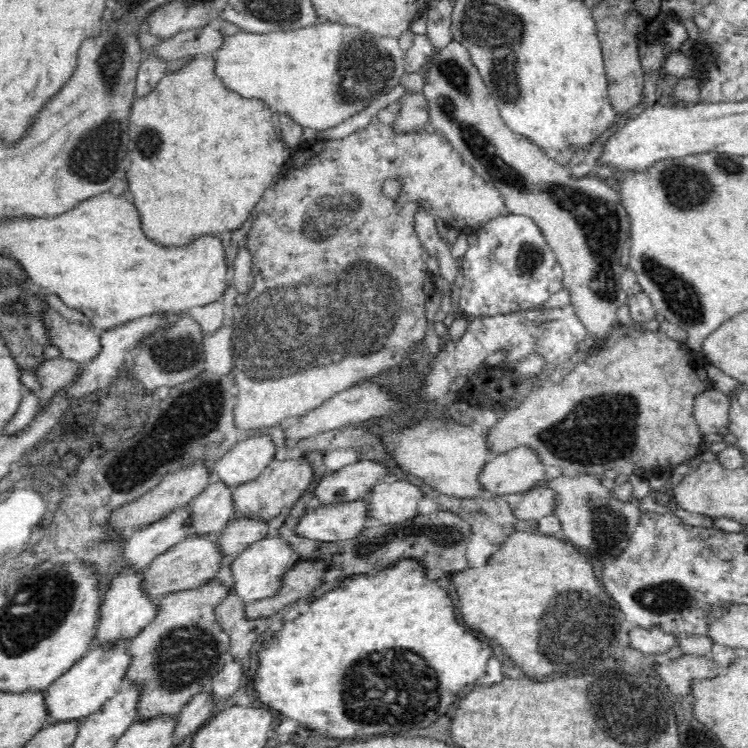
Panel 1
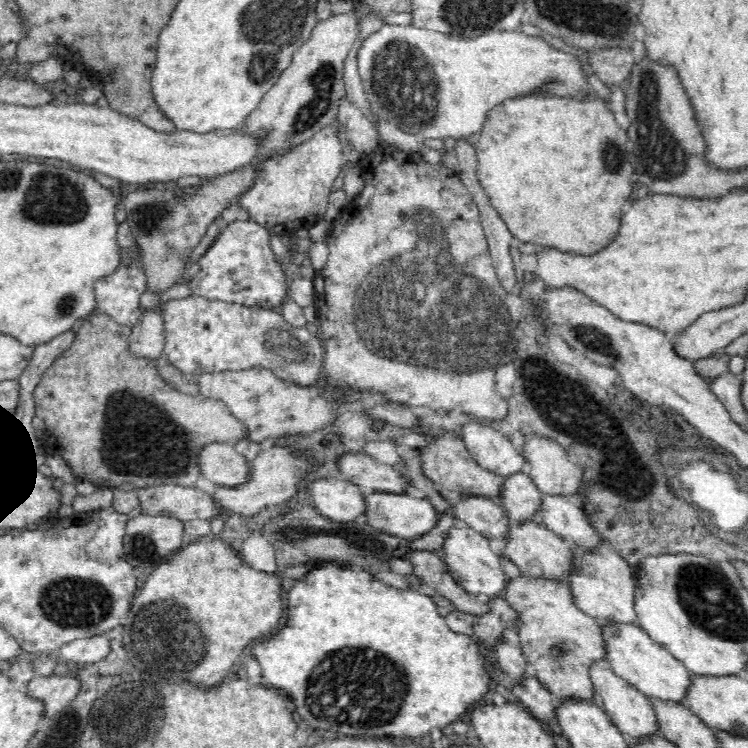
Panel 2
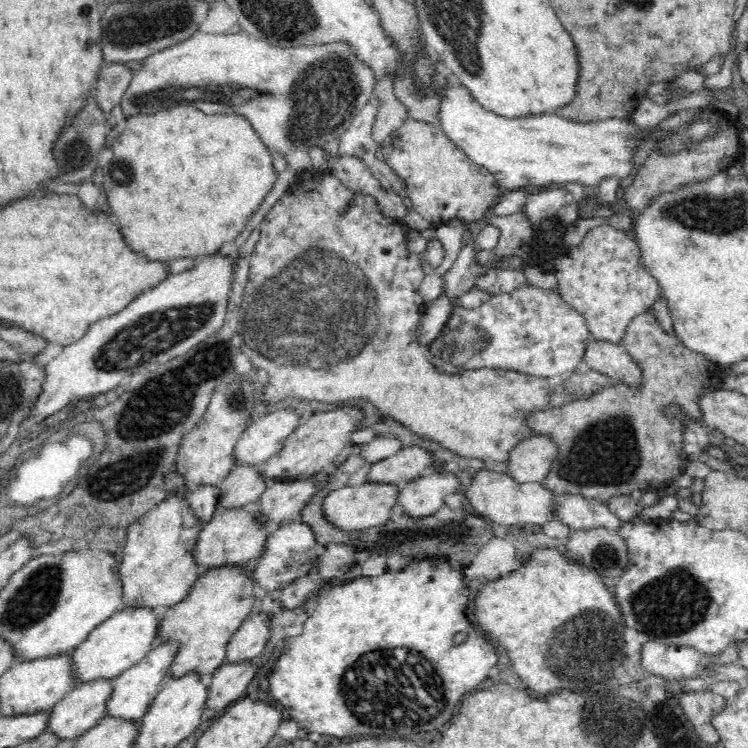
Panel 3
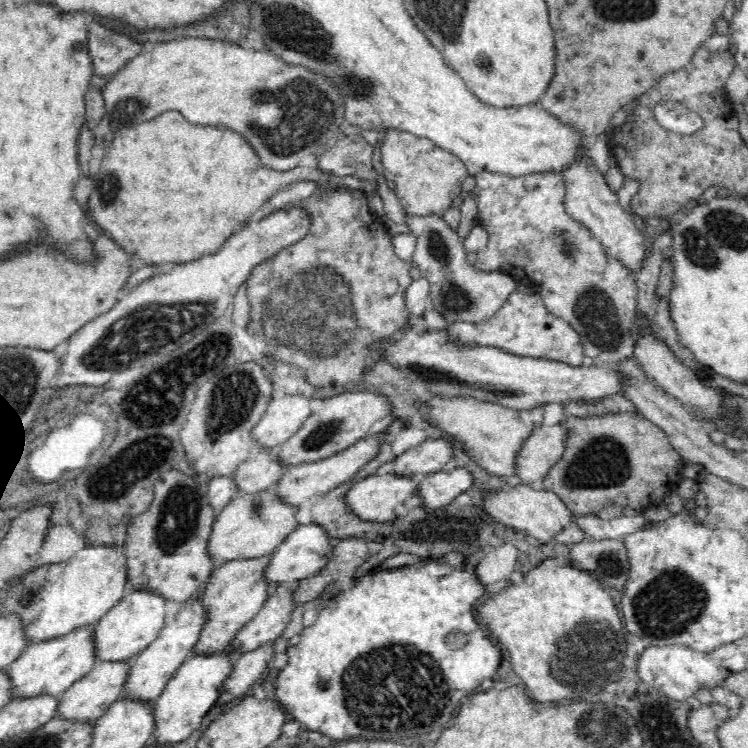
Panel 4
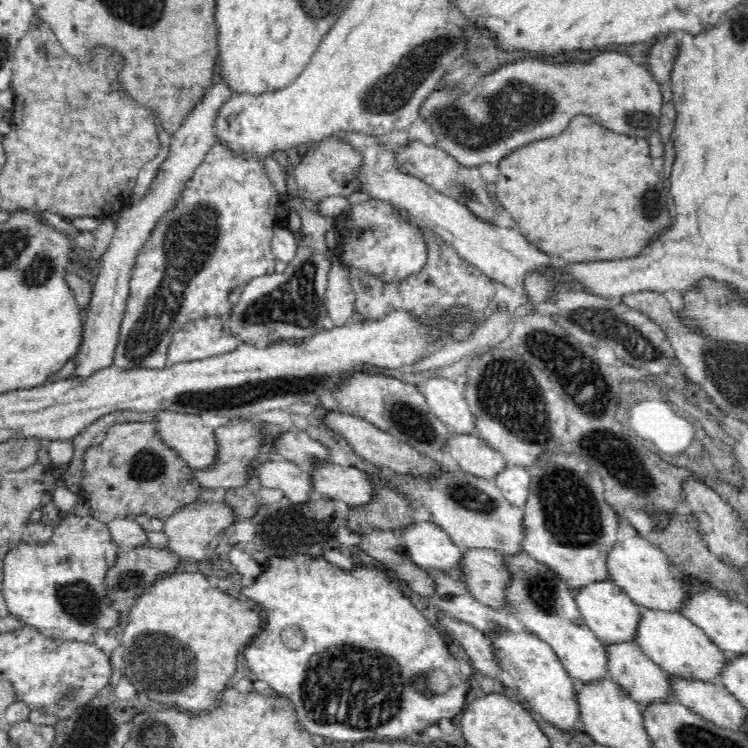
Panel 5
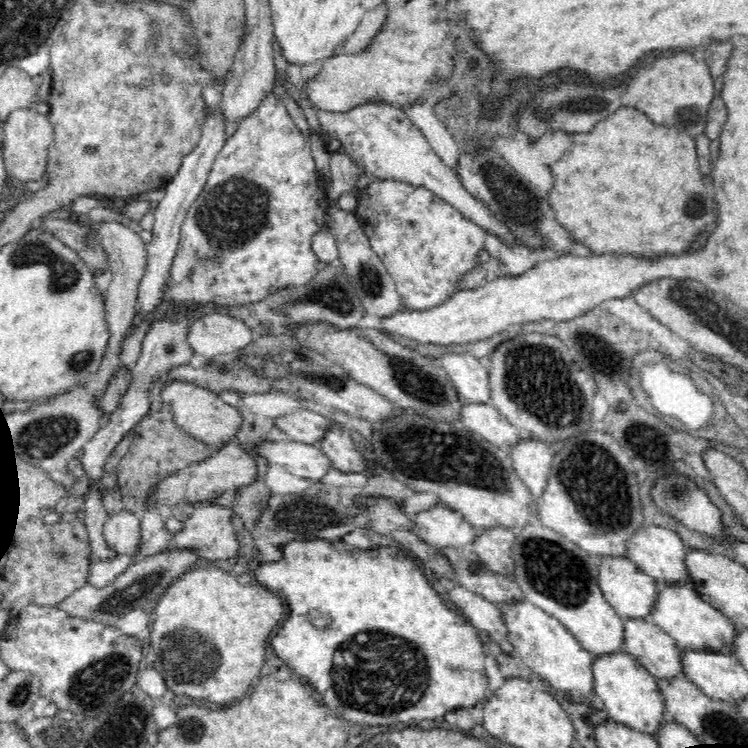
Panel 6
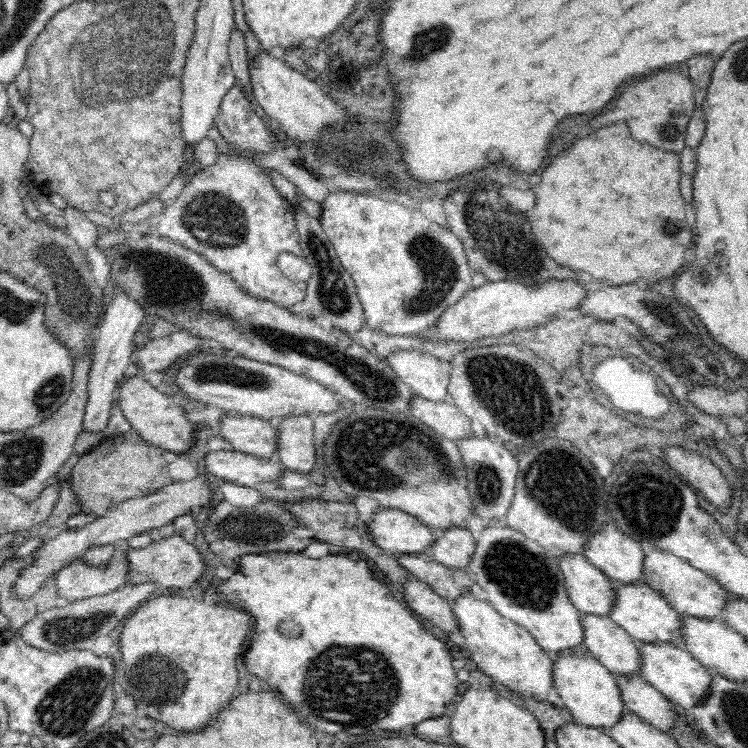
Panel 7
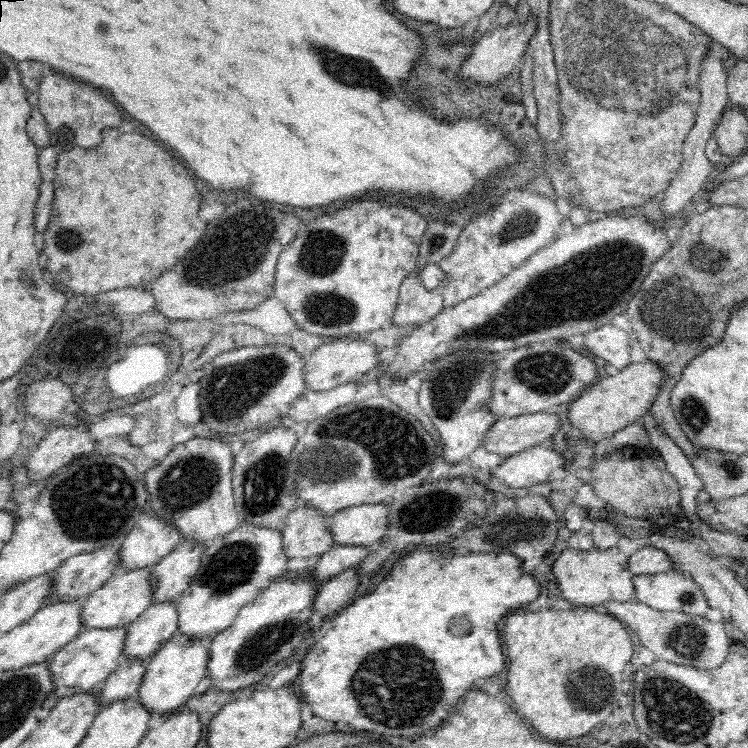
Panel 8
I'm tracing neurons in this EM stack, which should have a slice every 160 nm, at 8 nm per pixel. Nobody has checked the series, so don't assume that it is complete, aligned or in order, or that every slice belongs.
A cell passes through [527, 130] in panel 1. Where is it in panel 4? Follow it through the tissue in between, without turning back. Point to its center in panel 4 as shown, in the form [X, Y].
[485, 10]

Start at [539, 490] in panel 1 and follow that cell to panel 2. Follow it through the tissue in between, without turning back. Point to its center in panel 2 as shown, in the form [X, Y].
[187, 503]

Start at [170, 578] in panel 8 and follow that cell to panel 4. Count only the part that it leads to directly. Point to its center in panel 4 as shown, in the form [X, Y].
[136, 620]

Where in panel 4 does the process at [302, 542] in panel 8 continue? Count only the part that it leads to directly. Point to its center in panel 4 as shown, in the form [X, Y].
[233, 592]

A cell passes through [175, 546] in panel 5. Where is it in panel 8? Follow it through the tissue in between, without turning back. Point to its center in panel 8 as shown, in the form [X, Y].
[586, 578]

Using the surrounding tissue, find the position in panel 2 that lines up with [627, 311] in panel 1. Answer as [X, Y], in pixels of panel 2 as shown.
[120, 311]

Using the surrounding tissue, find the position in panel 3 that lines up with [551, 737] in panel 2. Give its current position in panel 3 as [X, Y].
[196, 737]

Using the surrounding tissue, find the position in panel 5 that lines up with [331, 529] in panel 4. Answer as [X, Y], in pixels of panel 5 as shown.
[416, 529]

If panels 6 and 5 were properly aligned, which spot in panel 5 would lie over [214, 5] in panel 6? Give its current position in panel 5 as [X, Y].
[179, 20]

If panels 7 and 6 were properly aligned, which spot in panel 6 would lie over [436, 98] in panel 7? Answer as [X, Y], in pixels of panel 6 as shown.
[470, 86]

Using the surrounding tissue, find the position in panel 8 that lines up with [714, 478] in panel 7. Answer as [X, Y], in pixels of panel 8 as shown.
[33, 478]

